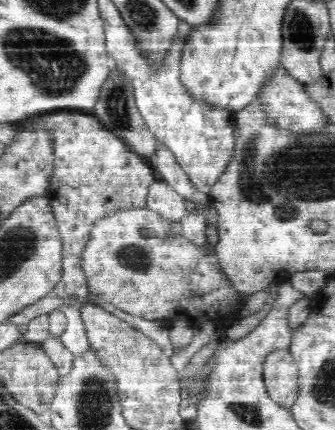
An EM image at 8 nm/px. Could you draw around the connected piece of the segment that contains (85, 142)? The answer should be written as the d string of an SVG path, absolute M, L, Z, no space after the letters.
M52 111L42 113L32 118L35 127L43 131L49 137L53 153L53 174L50 181L49 192L46 198L55 219L55 229L59 233L62 247L62 275L56 287L52 290L56 294L76 294L88 299L89 303L94 303L103 307L103 309L120 321L128 324L134 331L139 331L146 339L149 339L154 345L158 345L162 353L170 358L173 353L172 341L170 340L168 328L163 327L157 321L143 319L141 316L130 317L120 309L111 307L106 303L99 303L95 297L88 295L86 290L86 278L80 271L80 254L82 254L83 245L87 241L87 233L91 228L91 223L100 216L103 216L108 210L116 208L125 208L126 206L142 207L146 205L147 185L154 181L151 166L140 156L135 155L118 139L114 134L104 128L94 114L84 114L77 111Z

